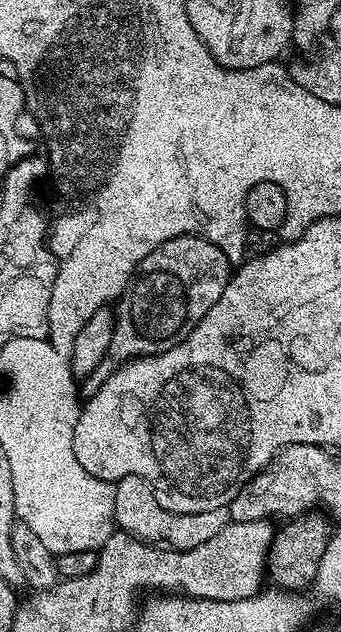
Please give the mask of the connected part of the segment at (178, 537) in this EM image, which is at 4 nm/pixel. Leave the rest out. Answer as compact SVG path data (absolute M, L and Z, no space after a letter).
M132 474L125 476L114 483L114 487L113 512L116 527L122 533L131 534L145 542L162 544L173 550L197 548L197 544L205 544L205 540L213 540L213 536L217 536L217 532L221 532L221 528L225 528L231 521L231 511L225 506L213 508L209 512L193 512L192 514L169 512L169 508L161 506L153 488L141 476Z

